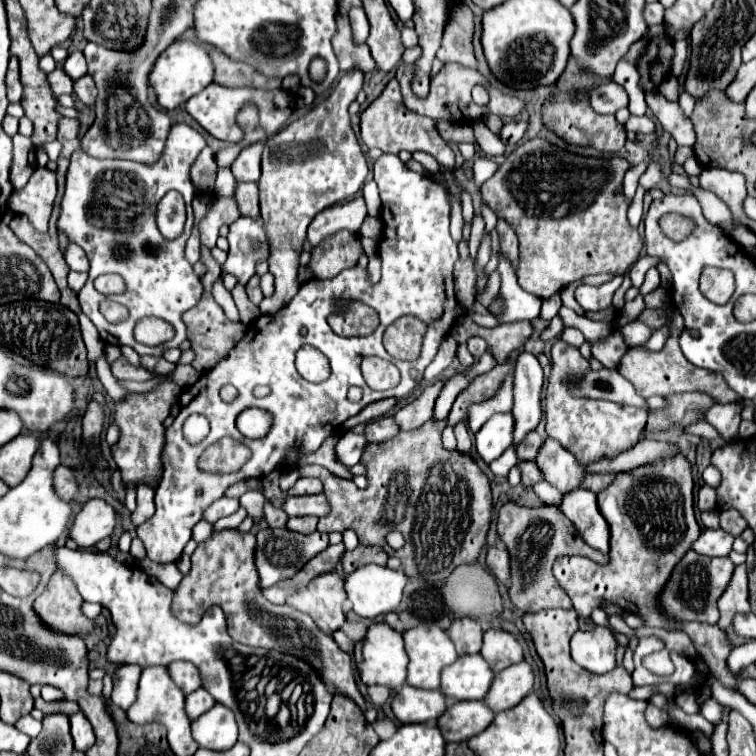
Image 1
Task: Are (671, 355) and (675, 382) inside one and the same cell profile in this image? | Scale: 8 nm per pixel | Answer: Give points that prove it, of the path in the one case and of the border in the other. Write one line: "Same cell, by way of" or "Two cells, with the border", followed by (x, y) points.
Same cell, by way of (673, 369)

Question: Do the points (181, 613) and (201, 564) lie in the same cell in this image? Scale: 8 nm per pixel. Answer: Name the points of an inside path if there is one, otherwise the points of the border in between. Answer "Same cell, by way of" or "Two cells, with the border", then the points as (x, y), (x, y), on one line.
Same cell, by way of (183, 600)

